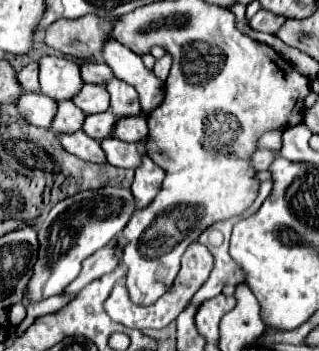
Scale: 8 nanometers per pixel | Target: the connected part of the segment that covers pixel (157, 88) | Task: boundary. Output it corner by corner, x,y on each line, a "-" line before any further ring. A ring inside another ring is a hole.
108,39
106,45
102,47
102,57
104,57
104,63
110,65
116,79
126,81
128,85
134,85
134,89
138,91
140,107
144,115
148,115
152,109
156,109
162,103
164,83
144,67
138,55
122,47
118,41

